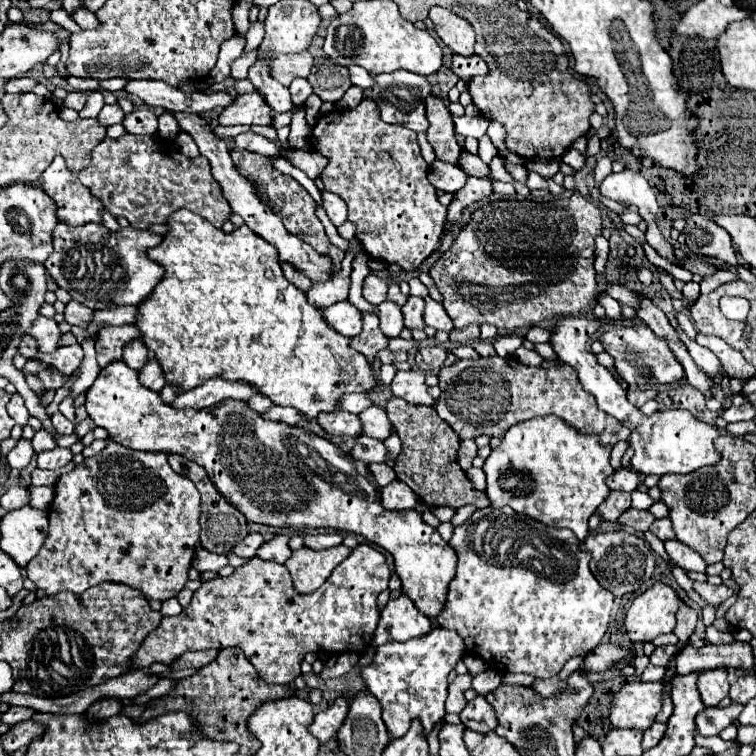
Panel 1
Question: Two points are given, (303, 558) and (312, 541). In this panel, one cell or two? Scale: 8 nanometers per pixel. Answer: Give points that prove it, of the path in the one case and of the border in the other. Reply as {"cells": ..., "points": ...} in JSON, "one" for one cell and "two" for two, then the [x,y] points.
{"cells":"two","points":[[304,546],[310,547],[310,549],[315,549],[316,551],[321,551],[324,549],[331,549],[332,547],[337,547],[338,545],[343,544]]}

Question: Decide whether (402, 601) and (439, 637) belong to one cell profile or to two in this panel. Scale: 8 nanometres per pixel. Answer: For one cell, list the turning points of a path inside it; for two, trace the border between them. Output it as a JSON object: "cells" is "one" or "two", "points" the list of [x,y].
{"cells":"two","points":[[377,646],[382,646],[386,643],[391,642],[409,641],[410,639],[415,639],[416,637],[427,635],[433,629],[433,626],[435,624]]}

